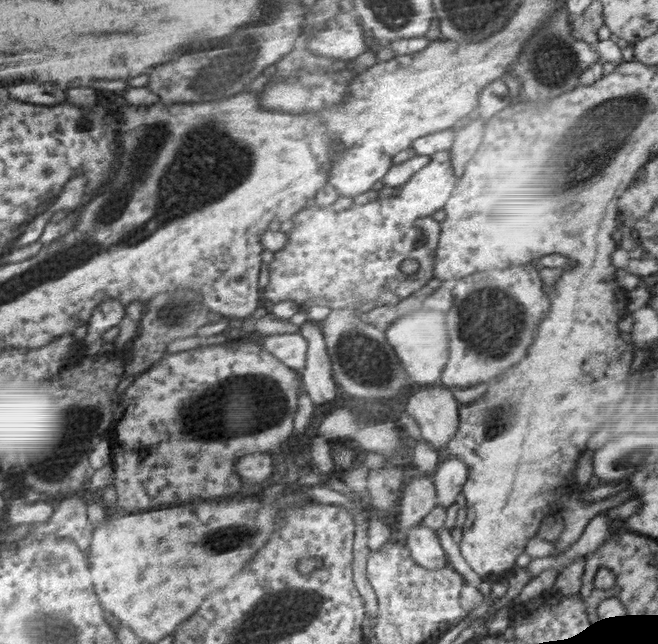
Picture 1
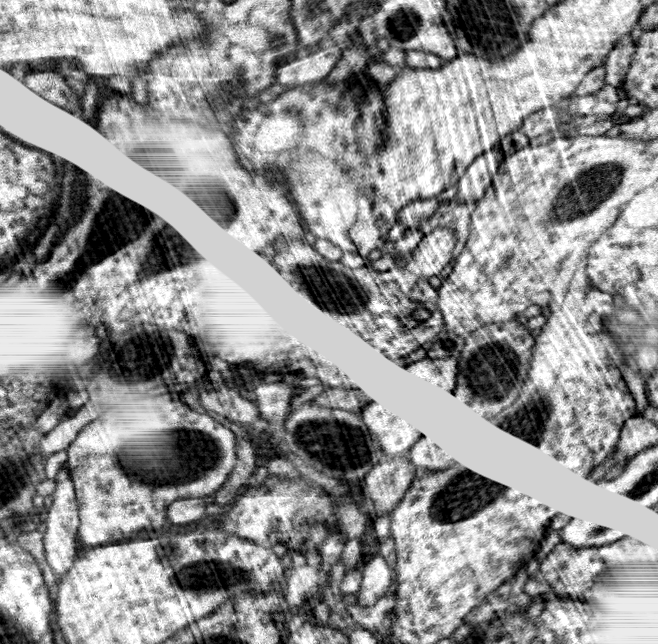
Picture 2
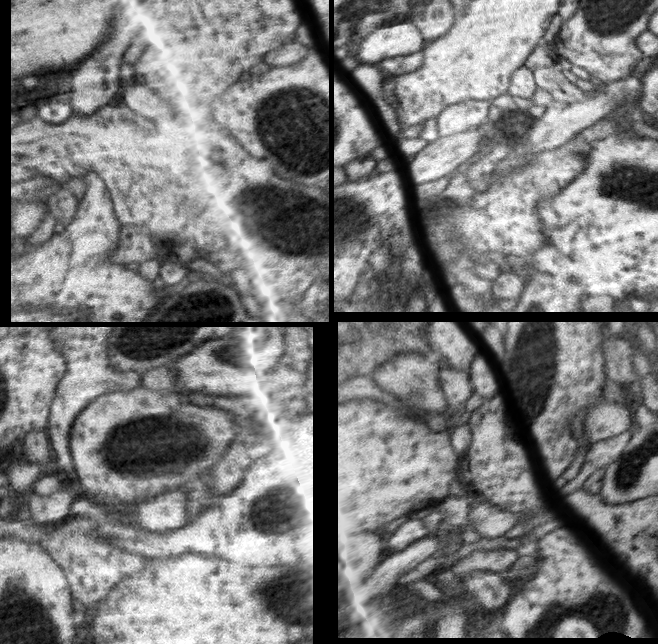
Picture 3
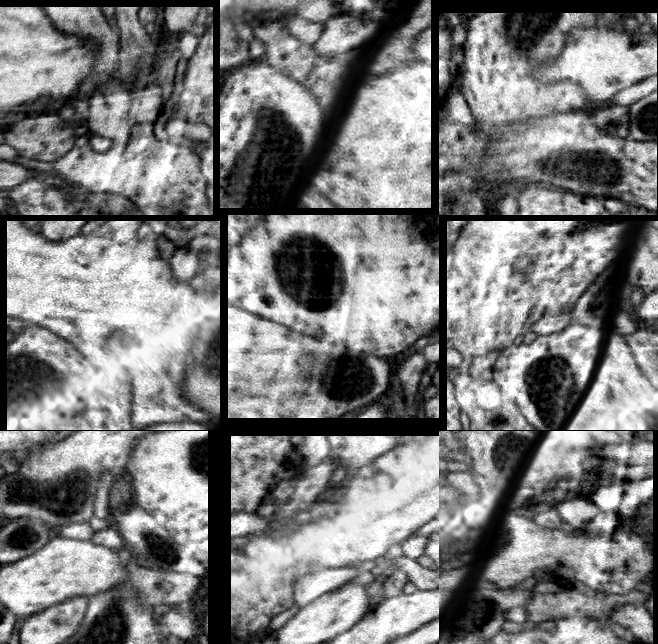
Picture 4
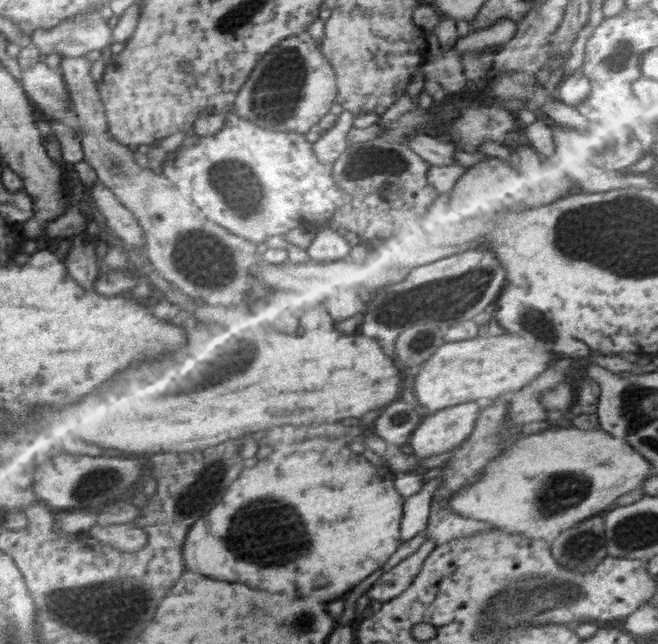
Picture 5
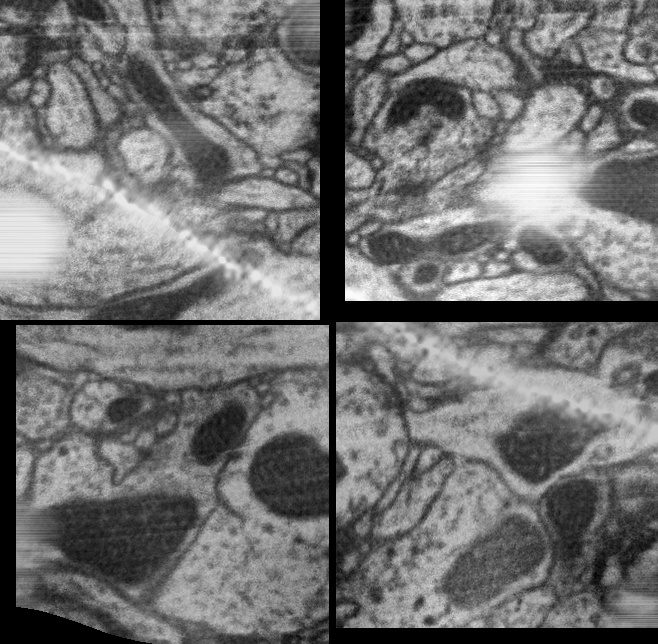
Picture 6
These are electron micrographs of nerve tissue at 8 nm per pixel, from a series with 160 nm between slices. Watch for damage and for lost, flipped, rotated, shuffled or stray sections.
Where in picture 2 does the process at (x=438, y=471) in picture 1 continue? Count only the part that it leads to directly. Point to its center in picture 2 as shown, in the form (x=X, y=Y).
(x=377, y=576)

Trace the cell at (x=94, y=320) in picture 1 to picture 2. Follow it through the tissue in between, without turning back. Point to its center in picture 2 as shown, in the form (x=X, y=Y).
(x=83, y=347)

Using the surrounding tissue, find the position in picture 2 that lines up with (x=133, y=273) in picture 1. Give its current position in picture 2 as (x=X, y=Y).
(x=104, y=324)

